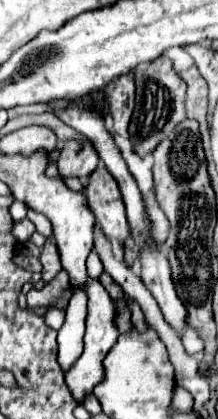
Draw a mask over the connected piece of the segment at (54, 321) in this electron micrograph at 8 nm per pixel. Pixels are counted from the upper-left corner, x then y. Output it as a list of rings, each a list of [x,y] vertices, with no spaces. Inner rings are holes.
[[[50,306],[50,308],[46,310],[46,314],[44,314],[44,320],[46,320],[46,324],[48,324],[50,328],[60,330],[62,324],[64,324],[64,310],[62,310],[62,308],[56,308],[56,306]]]

